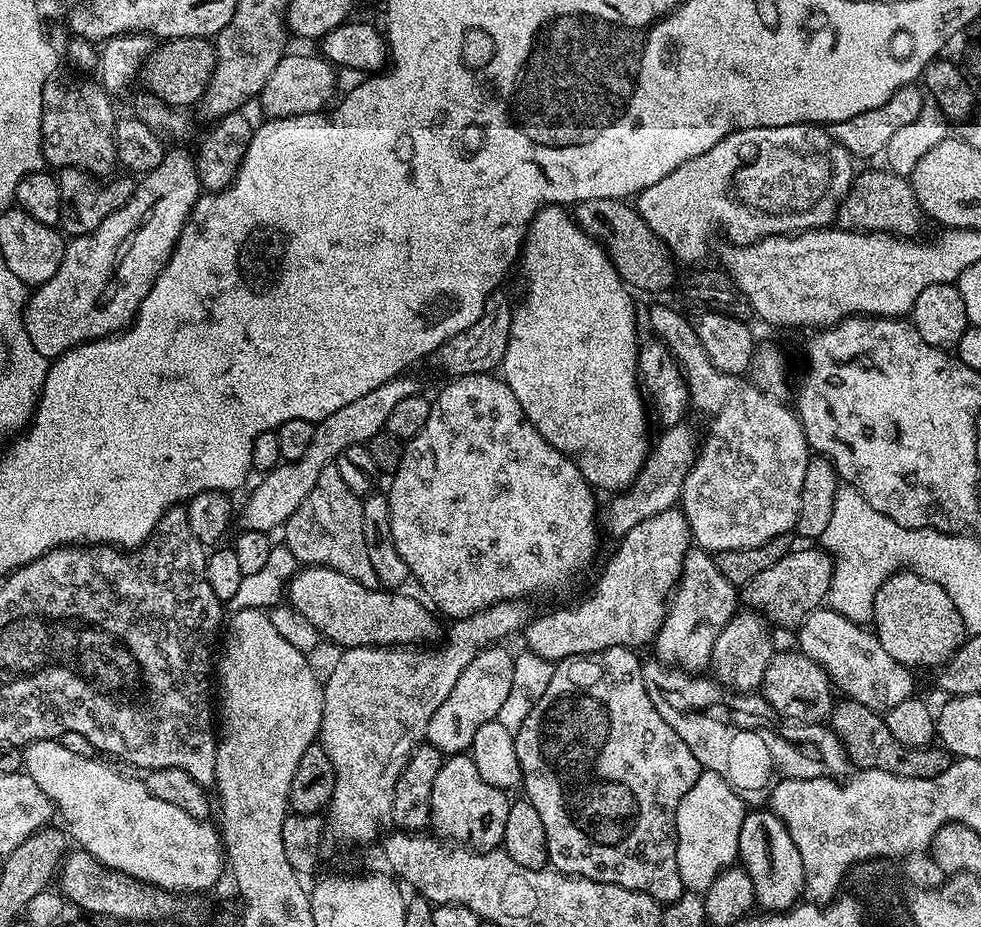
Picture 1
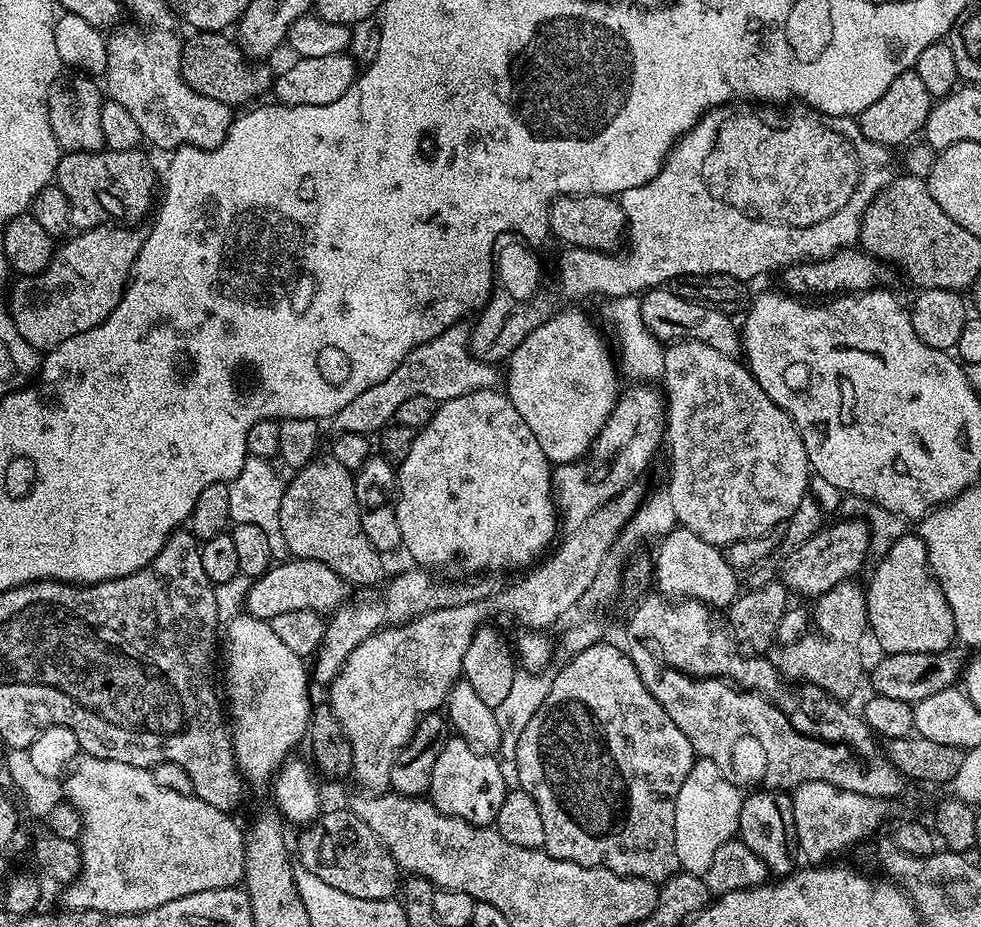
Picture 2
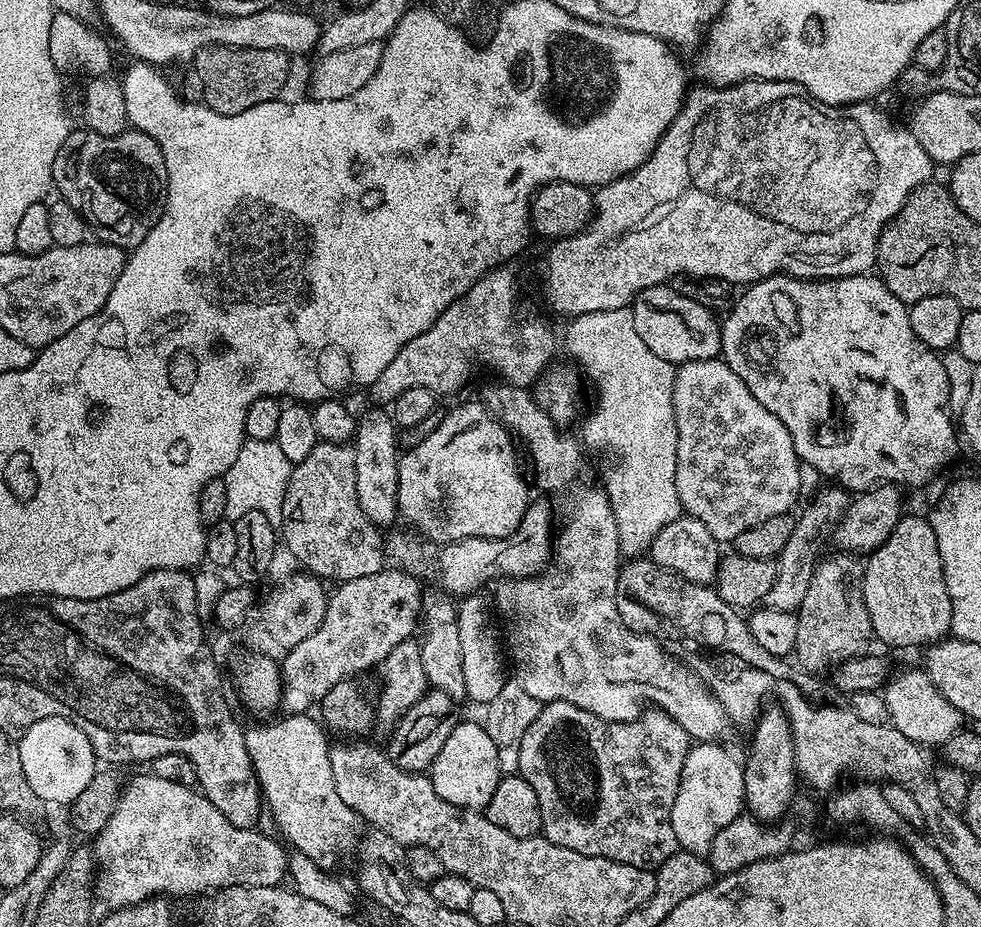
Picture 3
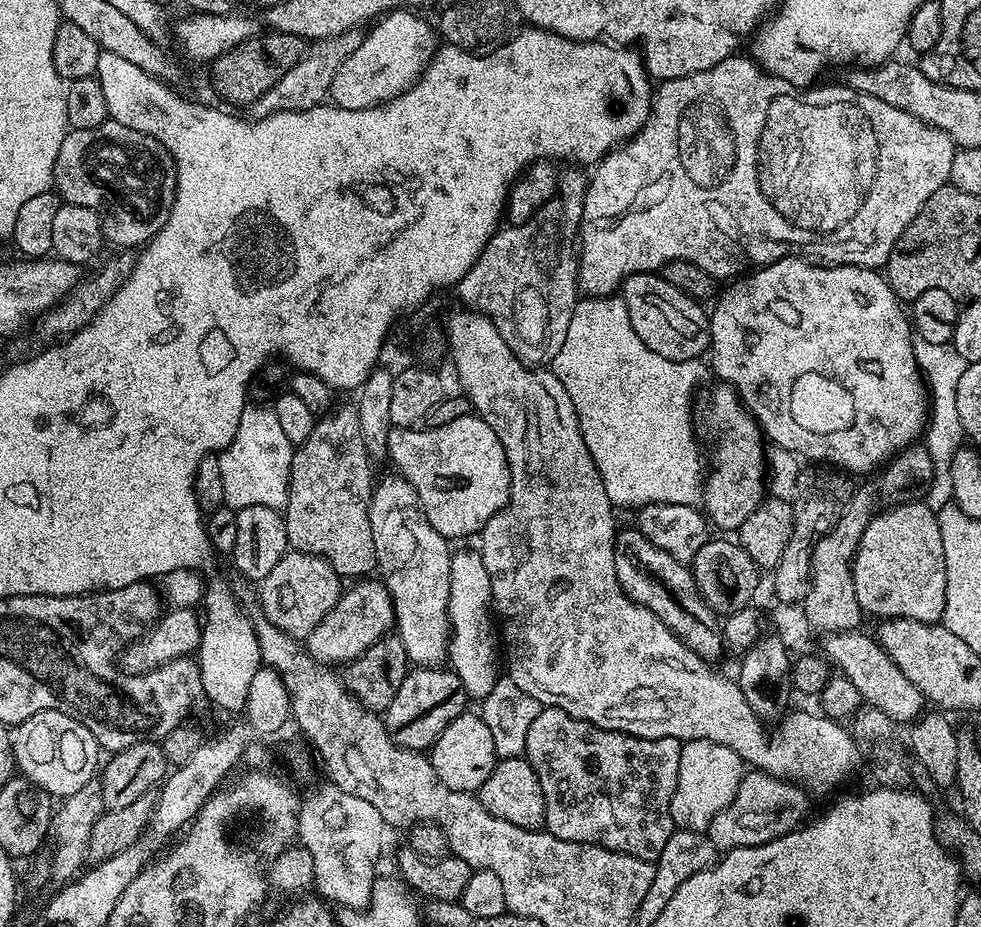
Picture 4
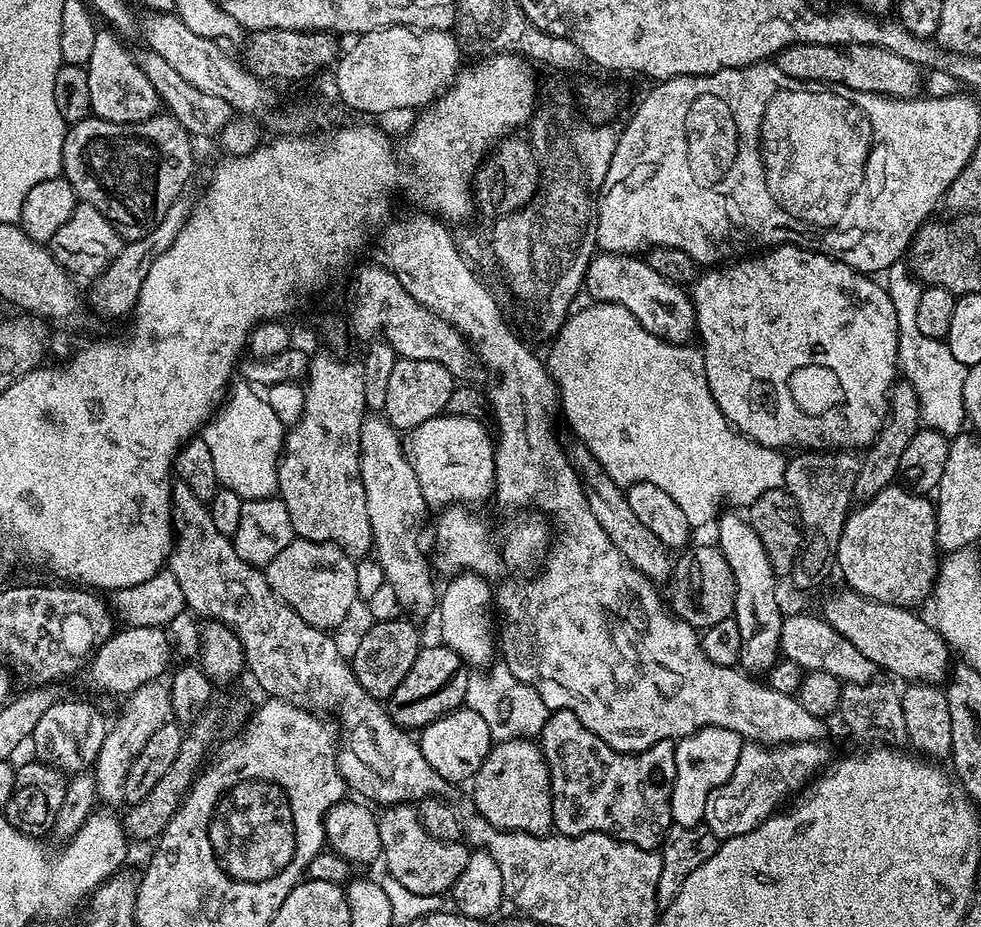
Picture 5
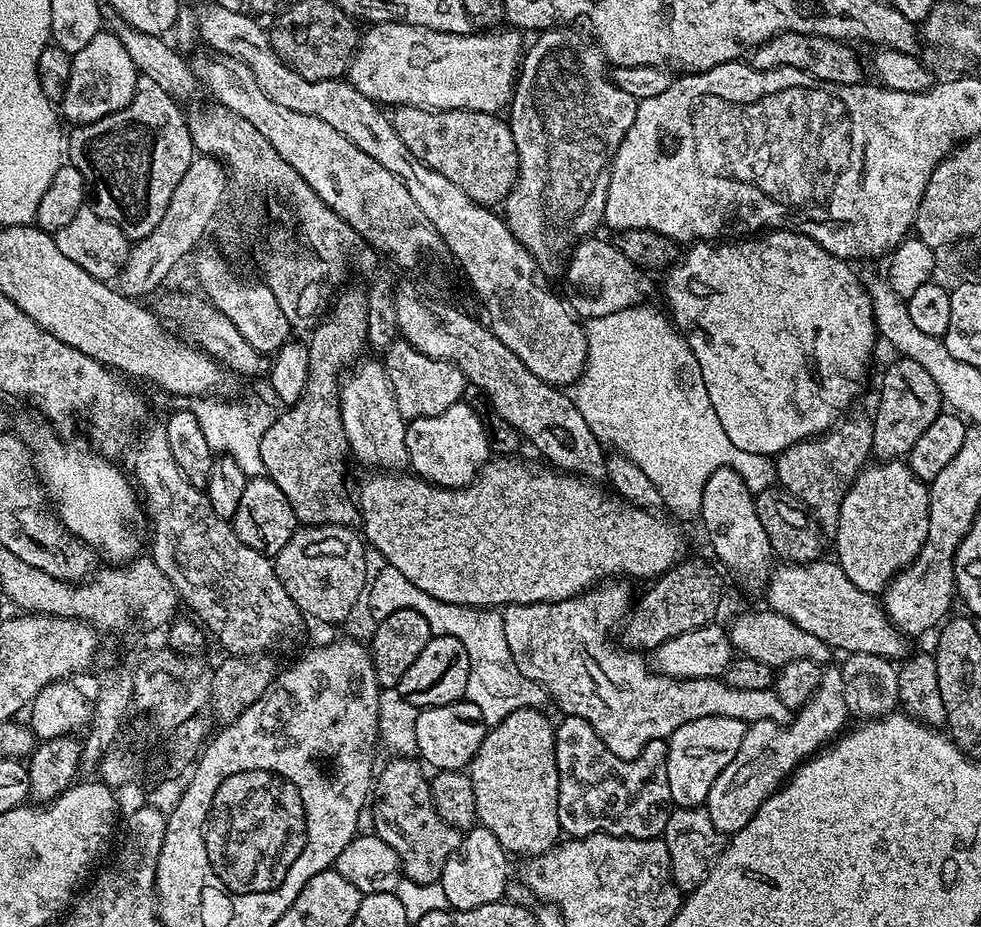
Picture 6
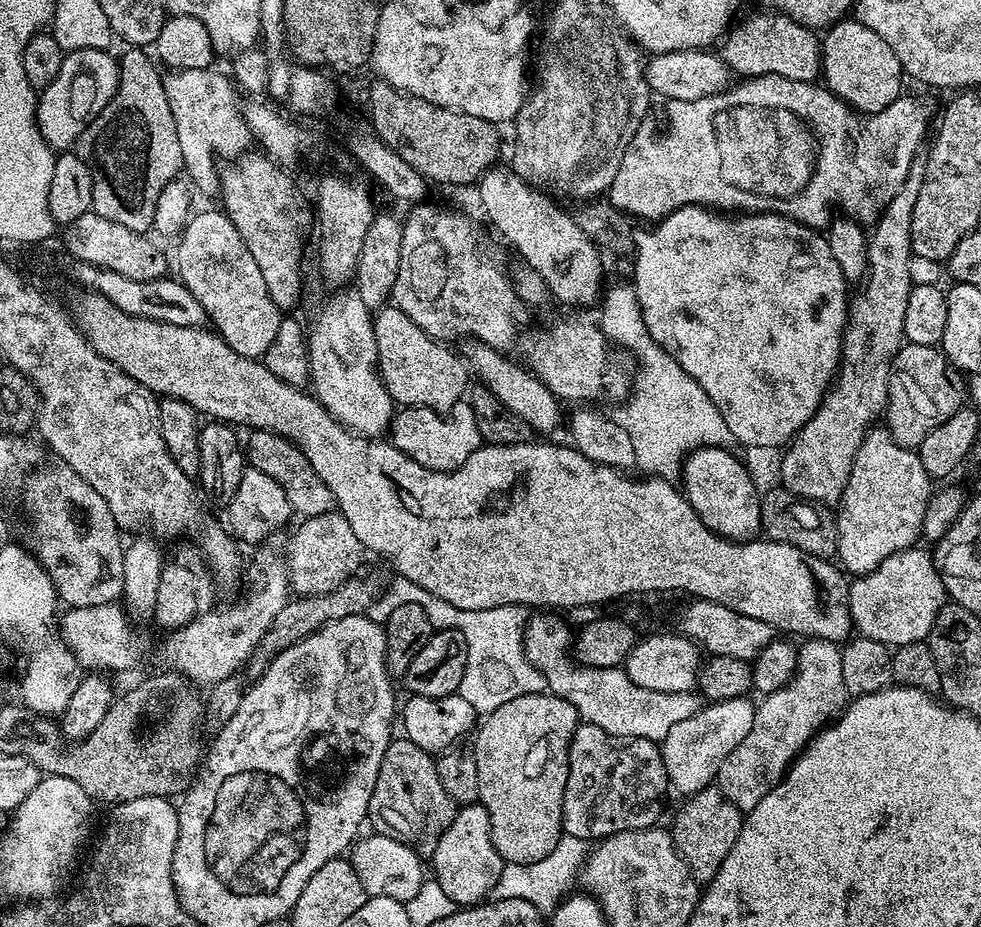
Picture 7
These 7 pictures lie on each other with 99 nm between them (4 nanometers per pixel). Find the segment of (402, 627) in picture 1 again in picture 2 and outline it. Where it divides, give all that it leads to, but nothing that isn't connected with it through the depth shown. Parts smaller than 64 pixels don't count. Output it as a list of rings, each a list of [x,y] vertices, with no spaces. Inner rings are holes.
[[[288,558],[283,562],[273,563],[268,571],[251,581],[246,599],[246,612],[249,616],[269,622],[278,614],[286,614],[290,610],[332,614],[349,599],[348,591],[350,591],[348,581],[334,574],[330,566],[313,560]]]

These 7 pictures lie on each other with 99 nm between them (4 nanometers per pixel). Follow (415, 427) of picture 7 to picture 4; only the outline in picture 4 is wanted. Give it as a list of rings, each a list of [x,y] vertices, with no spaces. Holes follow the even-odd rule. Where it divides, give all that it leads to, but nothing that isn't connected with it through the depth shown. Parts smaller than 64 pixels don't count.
[[[469,414],[462,418],[454,418],[454,422],[446,422],[446,426],[438,426],[437,428],[424,428],[417,430],[416,428],[397,428],[393,427],[390,438],[388,439],[388,455],[387,459],[392,460],[392,464],[397,473],[410,482],[410,486],[416,491],[416,497],[420,503],[420,509],[426,514],[426,518],[430,522],[430,526],[434,526],[434,530],[438,530],[438,534],[442,534],[449,541],[455,542],[459,536],[475,537],[480,529],[486,526],[486,522],[490,518],[494,518],[494,514],[498,510],[502,510],[508,505],[508,491],[510,490],[510,470],[506,462],[506,454],[502,442],[498,442],[498,434],[494,434],[494,430],[490,430],[490,426],[486,426],[486,422],[475,414]]]

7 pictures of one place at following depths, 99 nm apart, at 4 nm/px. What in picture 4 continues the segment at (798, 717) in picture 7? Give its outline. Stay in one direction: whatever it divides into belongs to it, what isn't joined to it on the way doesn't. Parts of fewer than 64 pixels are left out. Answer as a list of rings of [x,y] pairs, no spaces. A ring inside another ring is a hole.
[[[759,770],[745,771],[738,794],[734,794],[734,802],[714,814],[706,835],[721,853],[746,846],[762,846],[797,831],[809,819],[808,800],[809,793],[791,780],[780,780]]]

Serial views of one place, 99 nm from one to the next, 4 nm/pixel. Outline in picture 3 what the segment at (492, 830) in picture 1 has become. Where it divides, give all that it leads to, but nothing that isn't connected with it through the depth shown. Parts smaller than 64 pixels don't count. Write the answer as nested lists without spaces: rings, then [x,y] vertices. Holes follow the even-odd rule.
[[[461,719],[457,722],[454,730],[450,730],[450,738],[446,738],[442,750],[438,750],[438,758],[434,758],[430,779],[438,798],[446,798],[446,802],[459,808],[487,809],[502,779],[498,746],[494,738],[490,738],[487,727],[483,723],[475,724],[472,720]]]

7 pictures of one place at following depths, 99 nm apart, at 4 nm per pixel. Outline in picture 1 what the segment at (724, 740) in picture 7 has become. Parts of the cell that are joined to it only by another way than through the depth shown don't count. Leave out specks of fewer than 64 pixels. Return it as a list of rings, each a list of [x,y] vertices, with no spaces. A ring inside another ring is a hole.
[[[701,771],[698,782],[686,790],[686,798],[678,802],[676,811],[676,853],[678,854],[678,874],[682,874],[685,889],[690,892],[705,893],[708,887],[718,878],[718,874],[737,863],[738,830],[742,830],[742,822],[746,805],[743,804],[741,793],[731,788],[718,774]]]

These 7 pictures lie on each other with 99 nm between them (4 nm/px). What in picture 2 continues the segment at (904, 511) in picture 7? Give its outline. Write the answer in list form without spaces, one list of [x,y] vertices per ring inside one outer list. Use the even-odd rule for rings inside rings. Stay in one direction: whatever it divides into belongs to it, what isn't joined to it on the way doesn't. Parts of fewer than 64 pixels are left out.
[[[897,535],[888,551],[877,559],[880,561],[872,572],[872,581],[866,584],[867,627],[888,654],[944,652],[953,647],[957,639],[950,602],[932,574],[932,568],[928,565],[928,551],[919,535],[904,535]]]

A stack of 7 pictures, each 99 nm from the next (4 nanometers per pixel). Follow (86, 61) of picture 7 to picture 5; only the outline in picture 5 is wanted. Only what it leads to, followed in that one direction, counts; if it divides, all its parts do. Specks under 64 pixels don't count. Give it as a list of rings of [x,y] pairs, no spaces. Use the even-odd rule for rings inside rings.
[[[111,30],[97,31],[94,38],[94,50],[87,62],[88,81],[90,82],[91,115],[97,120],[115,124],[135,124],[142,120],[153,119],[156,108],[161,107],[150,78],[142,74],[136,64],[135,55],[124,49],[125,41]]]

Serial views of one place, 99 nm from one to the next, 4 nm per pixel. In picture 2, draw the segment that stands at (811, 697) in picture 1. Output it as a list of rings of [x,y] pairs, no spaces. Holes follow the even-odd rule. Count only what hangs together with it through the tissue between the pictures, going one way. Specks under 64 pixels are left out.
[[[846,579],[815,598],[816,609],[814,607],[811,609],[810,620],[814,628],[820,631],[817,636],[805,634],[793,644],[785,644],[779,649],[781,652],[778,667],[785,681],[801,680],[799,682],[801,685],[820,688],[827,696],[832,696],[841,702],[848,702],[848,699],[859,690],[862,678],[862,642],[864,634],[866,636],[868,632],[868,599],[865,589],[854,583],[856,582]]]

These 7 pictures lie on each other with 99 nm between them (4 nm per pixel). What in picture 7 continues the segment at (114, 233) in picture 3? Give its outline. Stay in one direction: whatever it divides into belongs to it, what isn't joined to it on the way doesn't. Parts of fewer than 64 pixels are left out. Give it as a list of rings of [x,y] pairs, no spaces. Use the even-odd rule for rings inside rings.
[[[128,46],[123,49],[124,53],[119,53],[118,63],[120,65],[120,77],[118,78],[118,90],[114,94],[114,98],[110,98],[110,102],[99,112],[94,118],[94,122],[90,122],[86,126],[86,130],[81,134],[79,140],[74,145],[74,151],[77,156],[82,158],[82,162],[86,162],[86,166],[90,170],[90,178],[94,178],[94,198],[92,199],[92,211],[102,214],[102,218],[110,218],[110,222],[118,222],[118,226],[126,226],[126,230],[134,230],[135,232],[147,233],[153,227],[155,222],[155,211],[158,205],[159,195],[162,190],[166,189],[168,183],[175,181],[181,175],[184,163],[182,162],[182,146],[178,146],[178,130],[174,130],[174,114],[170,114],[170,102],[166,98],[166,90],[164,89],[164,78],[161,69],[158,67],[157,61],[151,55],[147,56],[145,49],[140,46]]]

